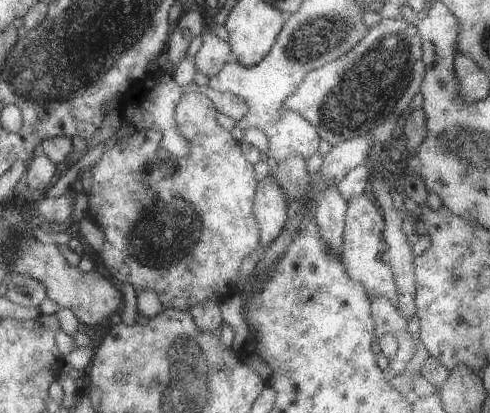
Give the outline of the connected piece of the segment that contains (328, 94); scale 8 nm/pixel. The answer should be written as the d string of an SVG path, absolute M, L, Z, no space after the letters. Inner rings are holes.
M381 19L365 31L353 49L309 71L281 107L307 119L315 127L317 137L335 147L345 139L371 133L371 129L383 125L393 115L393 105L409 85L411 67L419 59L421 37L417 27L405 23L405 19Z

